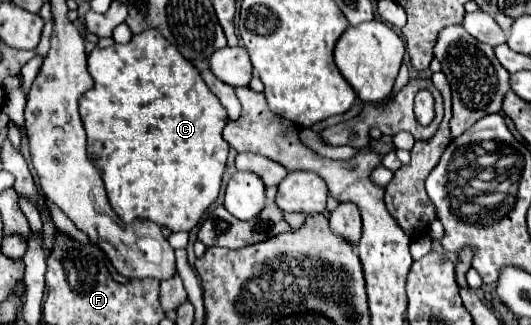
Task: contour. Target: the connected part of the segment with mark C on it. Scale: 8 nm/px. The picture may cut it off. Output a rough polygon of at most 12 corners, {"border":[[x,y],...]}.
{"border":[[158,30],[94,48],[80,98],[114,212],[190,232],[224,106]]}

